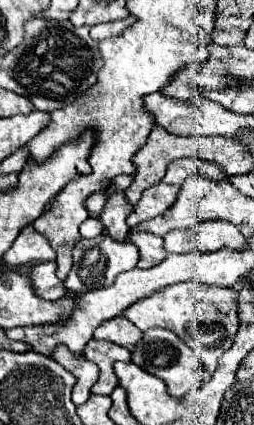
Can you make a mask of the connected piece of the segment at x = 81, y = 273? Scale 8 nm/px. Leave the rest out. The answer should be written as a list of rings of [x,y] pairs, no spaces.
[[[100,234],[92,240],[82,238],[76,244],[72,256],[74,256],[74,266],[72,266],[72,270],[70,270],[70,274],[64,282],[66,288],[72,290],[72,292],[88,292],[88,290],[94,290],[94,288],[110,286],[110,284],[114,284],[118,274],[136,268],[138,258],[140,258],[138,248],[132,242],[116,242],[116,240],[112,240],[110,236],[104,236],[104,234]]]

